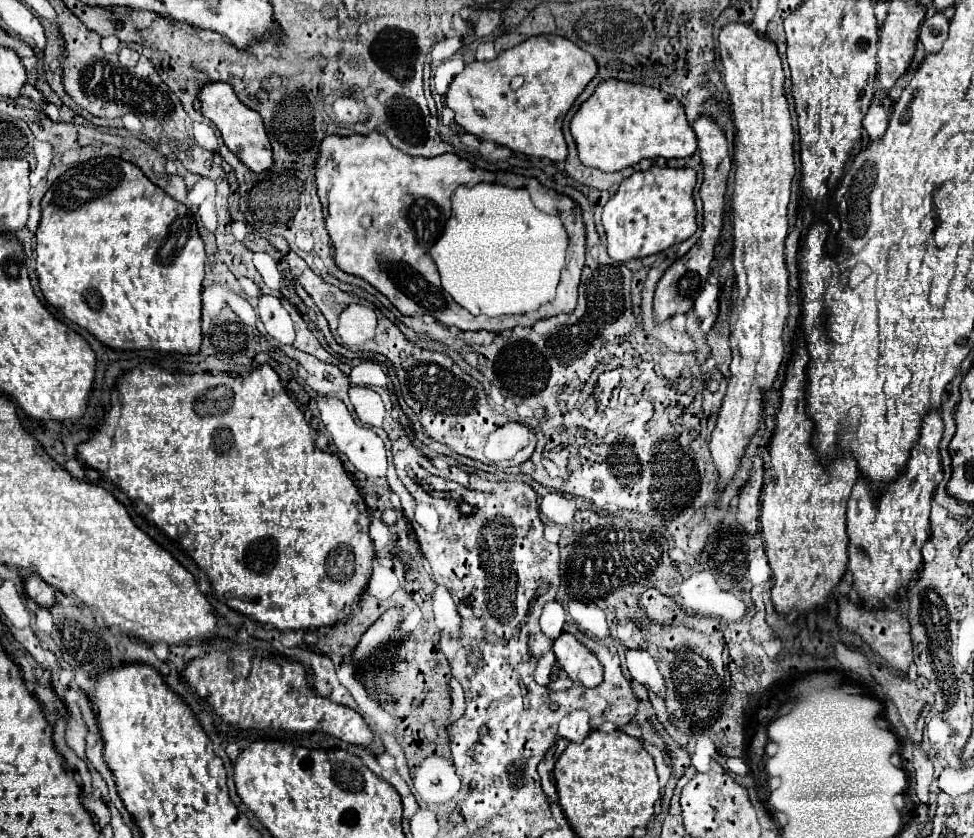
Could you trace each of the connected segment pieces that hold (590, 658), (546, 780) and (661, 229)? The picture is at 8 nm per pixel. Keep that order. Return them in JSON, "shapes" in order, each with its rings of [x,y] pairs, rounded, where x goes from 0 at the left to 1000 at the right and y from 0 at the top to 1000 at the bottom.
{"shapes":[[[[579,754],[569,764],[569,780],[577,800],[602,821],[610,821],[620,811],[620,795],[612,785],[612,780],[595,768],[587,757]]],[[[573,881],[571,888],[563,895],[563,900],[559,902],[559,907],[552,912],[552,924],[554,924],[554,931],[556,931],[556,943],[561,947],[561,952],[569,959],[573,959],[573,950],[571,950],[571,938],[569,938],[569,912],[571,907],[575,905],[575,900],[581,895],[585,885],[579,883],[579,881]]],[[[669,198],[667,203],[651,205],[647,212],[643,212],[618,253],[618,265],[622,272],[622,298],[626,308],[634,313],[661,308],[680,301],[690,291],[706,286],[717,272],[715,246],[710,236],[713,220],[715,205],[710,200]]]]}

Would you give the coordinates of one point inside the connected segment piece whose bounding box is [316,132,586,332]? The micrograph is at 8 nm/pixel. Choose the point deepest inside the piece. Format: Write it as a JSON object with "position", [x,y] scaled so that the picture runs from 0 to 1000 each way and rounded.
{"position":[419,235]}

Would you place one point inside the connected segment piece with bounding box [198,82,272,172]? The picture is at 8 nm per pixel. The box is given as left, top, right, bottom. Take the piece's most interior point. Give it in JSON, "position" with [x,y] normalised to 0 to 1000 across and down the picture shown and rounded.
{"position":[248,154]}

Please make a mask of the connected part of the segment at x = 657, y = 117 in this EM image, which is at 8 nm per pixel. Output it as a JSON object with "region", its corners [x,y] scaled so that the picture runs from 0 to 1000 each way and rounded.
{"region":[[[630,93],[618,98],[612,110],[595,126],[595,131],[585,146],[585,158],[591,169],[595,193],[618,205],[634,205],[649,196],[655,196],[661,189],[706,189],[715,181],[715,160],[704,143],[700,124],[694,117],[688,117],[676,105],[649,98],[634,98]]]}

